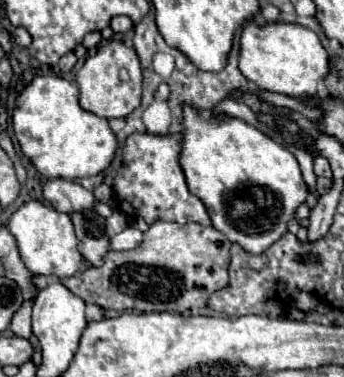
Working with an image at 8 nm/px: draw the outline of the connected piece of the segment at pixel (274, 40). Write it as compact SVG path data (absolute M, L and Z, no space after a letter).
M274 21L274 23L248 23L240 33L238 51L240 73L254 81L264 91L274 91L290 97L312 97L316 95L318 79L328 73L328 53L322 47L318 35L302 25Z

